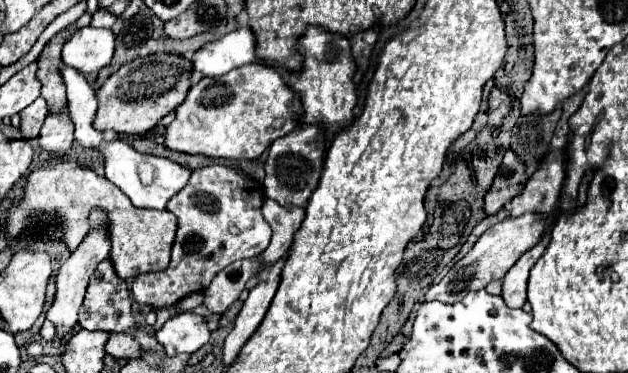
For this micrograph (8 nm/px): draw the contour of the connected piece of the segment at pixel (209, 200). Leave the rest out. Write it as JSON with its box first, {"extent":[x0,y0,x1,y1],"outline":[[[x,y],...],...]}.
{"extent":[132,164,270,308],"outline":[[[220,164],[192,170],[188,184],[166,206],[178,218],[170,266],[162,272],[138,274],[132,282],[134,300],[154,308],[172,306],[192,292],[204,292],[212,278],[234,260],[262,254],[270,242],[270,226],[262,216],[262,202],[262,184],[242,170]]]}

